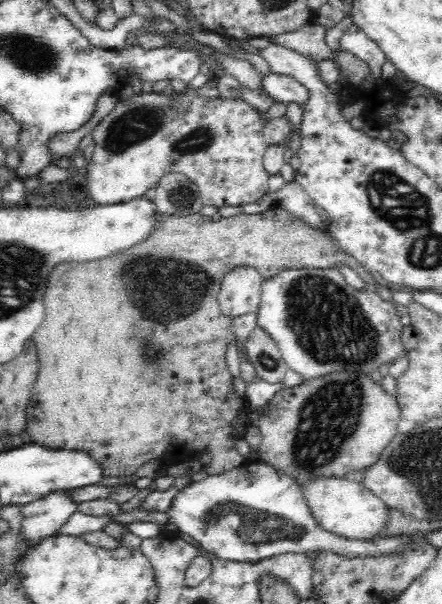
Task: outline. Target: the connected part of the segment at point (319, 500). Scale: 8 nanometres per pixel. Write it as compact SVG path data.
M329 477L329 479L317 479L317 481L313 481L305 487L301 485L301 488L307 496L311 514L317 520L317 525L342 538L372 542L381 538L387 523L389 523L390 507L373 491L359 484L353 478L337 479L336 477Z

